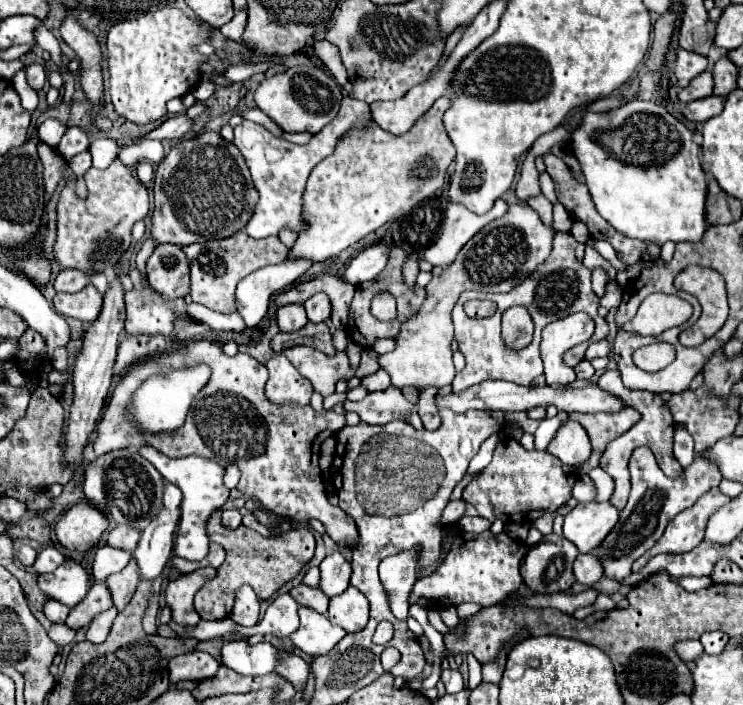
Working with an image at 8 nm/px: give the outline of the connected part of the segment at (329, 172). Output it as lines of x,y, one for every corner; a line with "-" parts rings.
441,96
439,100
435,100
429,112
425,112
409,132
405,132
405,136
393,136
391,132
377,128
375,120
369,120
369,128
353,128
353,132
345,134
337,142
335,152
327,156
323,162
319,162
307,180
301,214
301,220
305,220
305,230
299,232
293,248
289,250
287,260
307,258
313,262
325,262
327,258
337,256
339,252
353,246
363,236
381,228
383,224
399,220
421,200
441,190
441,186
445,184
447,166
455,158
455,148
441,122
441,116
447,108
449,96

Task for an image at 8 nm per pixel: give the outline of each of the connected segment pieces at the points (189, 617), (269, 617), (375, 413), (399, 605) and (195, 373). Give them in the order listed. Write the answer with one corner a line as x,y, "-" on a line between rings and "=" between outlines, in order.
199,568
191,574
181,576
175,582
169,582
167,586
167,606
171,608
173,620
181,626
197,626
199,616
193,608
193,596
195,592
215,576
215,568
=
281,594
269,602
269,608
261,622
252,627
241,628
241,636
249,638
262,634
263,636
287,638
299,628
297,608
299,608
299,604
289,594
=
389,386
387,390
367,394
359,402
345,400
343,408
345,408
345,412
357,412
365,424
383,426
393,420
407,422
407,416
411,412
413,404
405,400
405,396
401,394
399,388
=
413,550
385,558
379,564
381,582
391,600
391,612
397,620
409,618
409,592
417,580
=
195,366
195,368
183,368
173,370
171,374
159,374
151,376
141,384
141,388
135,392
131,402
131,416
139,426
147,432
161,432
161,430
177,430
187,416
187,410
191,406
193,396
207,384
209,380
209,368
207,366

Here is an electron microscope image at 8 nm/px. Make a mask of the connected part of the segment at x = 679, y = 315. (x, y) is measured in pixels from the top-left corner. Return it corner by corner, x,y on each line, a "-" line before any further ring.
653,294
641,303
637,316
627,326
633,332
641,332
643,336
657,336
667,328
683,324
691,316
691,304
681,300
679,296

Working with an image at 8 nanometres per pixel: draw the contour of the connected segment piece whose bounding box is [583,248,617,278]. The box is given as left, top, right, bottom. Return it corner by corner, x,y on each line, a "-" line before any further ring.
587,248
587,250
585,250
583,264
585,264
589,270
593,270
593,268
603,268
609,278
615,278
615,274
617,274
617,270
615,270
595,248

